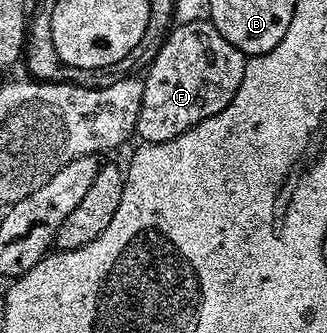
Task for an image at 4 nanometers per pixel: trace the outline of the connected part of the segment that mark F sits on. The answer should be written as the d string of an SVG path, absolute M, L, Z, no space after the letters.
M208 19L176 25L165 36L164 44L144 73L146 76L143 76L143 98L139 106L136 135L142 136L140 139L147 144L171 142L171 138L179 138L179 134L219 114L229 105L231 98L235 98L243 82L246 63L245 53L231 46Z

